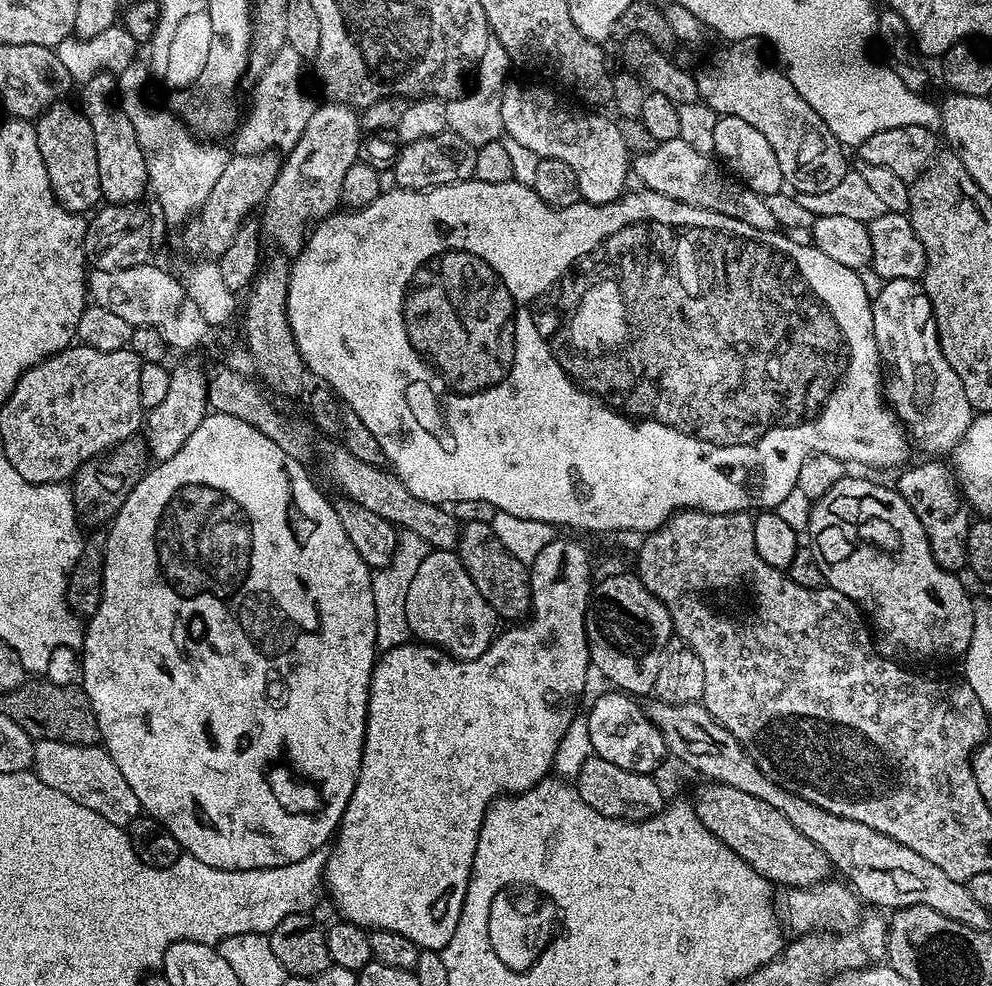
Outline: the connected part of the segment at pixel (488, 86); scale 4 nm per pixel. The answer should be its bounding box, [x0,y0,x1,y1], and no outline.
[446,39,510,149]

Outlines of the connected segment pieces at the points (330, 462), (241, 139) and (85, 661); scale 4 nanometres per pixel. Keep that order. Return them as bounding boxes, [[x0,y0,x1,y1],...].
[[316,438,458,550],[232,44,316,155],[82,414,378,872]]

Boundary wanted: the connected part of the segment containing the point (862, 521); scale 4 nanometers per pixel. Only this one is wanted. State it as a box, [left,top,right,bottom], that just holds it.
[808,474,974,656]

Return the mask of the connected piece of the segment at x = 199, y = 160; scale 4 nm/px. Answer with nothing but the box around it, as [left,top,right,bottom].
[118,62,232,226]

